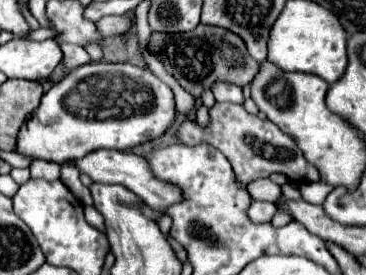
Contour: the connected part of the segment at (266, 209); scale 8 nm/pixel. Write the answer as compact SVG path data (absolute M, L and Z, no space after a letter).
M253 200L251 206L247 208L247 216L251 222L255 224L263 224L263 222L269 222L275 214L277 206L271 204L271 202L259 202L259 200Z

